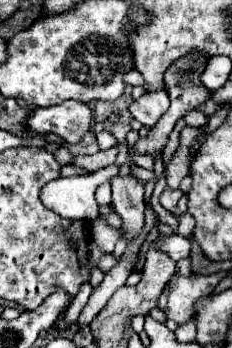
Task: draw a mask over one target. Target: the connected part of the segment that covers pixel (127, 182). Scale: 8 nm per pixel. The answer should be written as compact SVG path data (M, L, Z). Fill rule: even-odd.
M114 175L110 179L110 187L112 205L124 219L122 231L128 235L130 241L144 227L144 185L136 177Z

